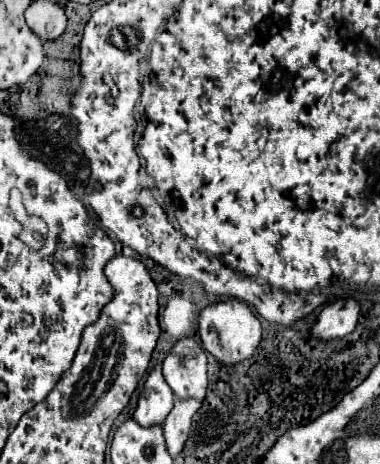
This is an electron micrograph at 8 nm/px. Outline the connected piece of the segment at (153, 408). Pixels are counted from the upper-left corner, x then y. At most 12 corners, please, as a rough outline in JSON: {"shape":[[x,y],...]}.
{"shape":[[156,365],[140,391],[134,419],[160,425],[174,393]]}

